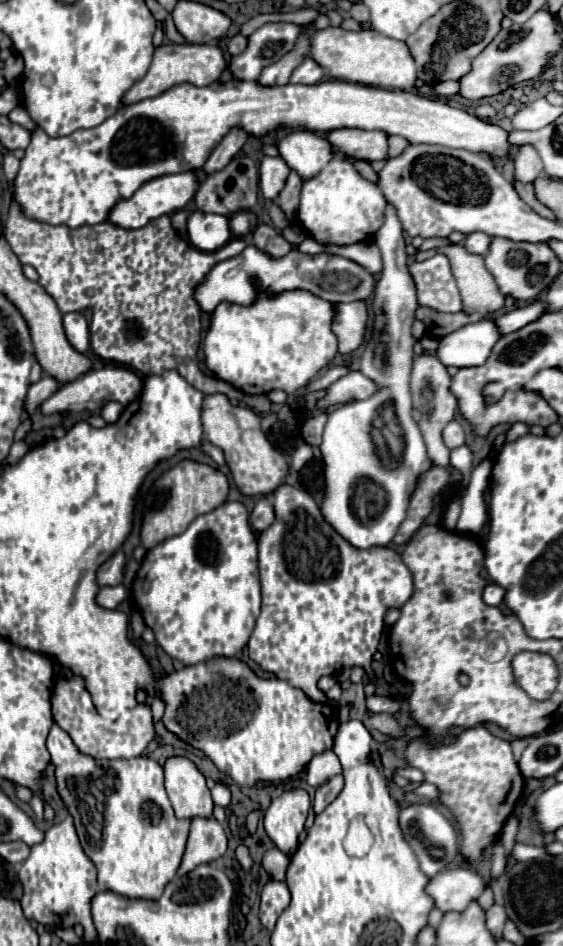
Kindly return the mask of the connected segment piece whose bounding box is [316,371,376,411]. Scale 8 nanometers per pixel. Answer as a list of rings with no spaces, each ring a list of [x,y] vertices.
[[[350,371],[326,389],[326,395],[316,401],[316,409],[328,411],[334,405],[344,405],[356,399],[368,399],[374,391],[376,385],[368,377],[364,377],[360,371]]]

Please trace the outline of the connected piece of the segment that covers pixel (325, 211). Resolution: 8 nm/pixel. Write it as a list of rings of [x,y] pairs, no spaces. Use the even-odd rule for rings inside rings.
[[[332,159],[316,177],[302,183],[302,227],[320,243],[350,245],[368,241],[384,223],[386,199],[376,183],[364,179],[350,161]]]

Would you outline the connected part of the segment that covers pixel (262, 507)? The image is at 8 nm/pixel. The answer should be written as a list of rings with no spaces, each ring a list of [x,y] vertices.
[[[260,497],[254,511],[250,513],[250,525],[254,531],[266,531],[272,525],[274,511],[272,511],[272,501],[268,497]]]

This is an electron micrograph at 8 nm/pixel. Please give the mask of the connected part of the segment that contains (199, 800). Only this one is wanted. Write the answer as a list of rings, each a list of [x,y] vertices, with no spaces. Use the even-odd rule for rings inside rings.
[[[168,757],[164,763],[164,777],[176,817],[194,819],[198,815],[212,815],[214,803],[206,785],[206,777],[188,757]]]

